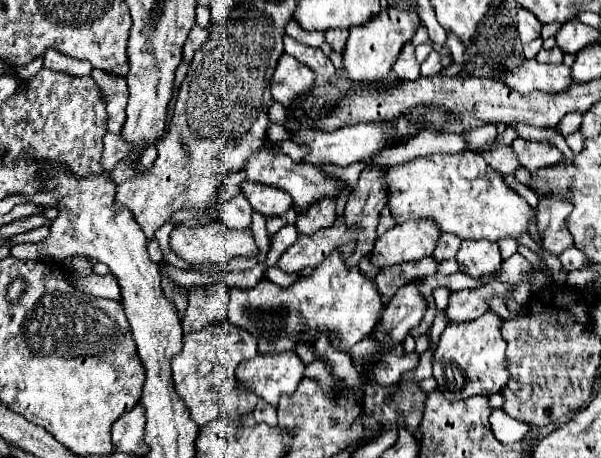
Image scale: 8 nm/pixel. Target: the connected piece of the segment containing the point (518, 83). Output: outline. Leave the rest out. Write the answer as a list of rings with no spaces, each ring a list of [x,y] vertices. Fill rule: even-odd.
[[[525,59],[521,69],[501,73],[501,79],[507,87],[511,87],[519,93],[529,93],[535,89],[547,91],[547,93],[557,93],[557,91],[565,91],[573,83],[569,67],[543,65],[535,59],[531,59],[531,61]]]

